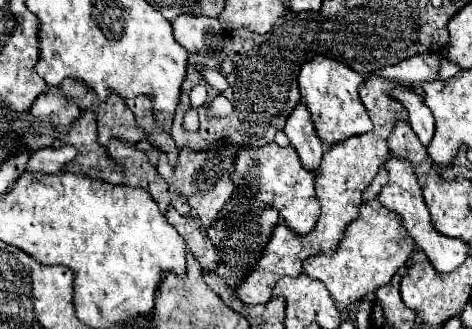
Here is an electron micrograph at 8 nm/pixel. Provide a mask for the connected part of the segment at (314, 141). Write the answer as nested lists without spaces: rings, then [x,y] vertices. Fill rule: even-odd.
[[[300,100],[296,104],[296,108],[292,110],[292,114],[288,116],[284,132],[290,138],[290,144],[296,148],[296,152],[302,160],[302,166],[318,172],[322,154],[324,154],[324,144],[316,134],[310,110],[306,108],[304,100]]]

